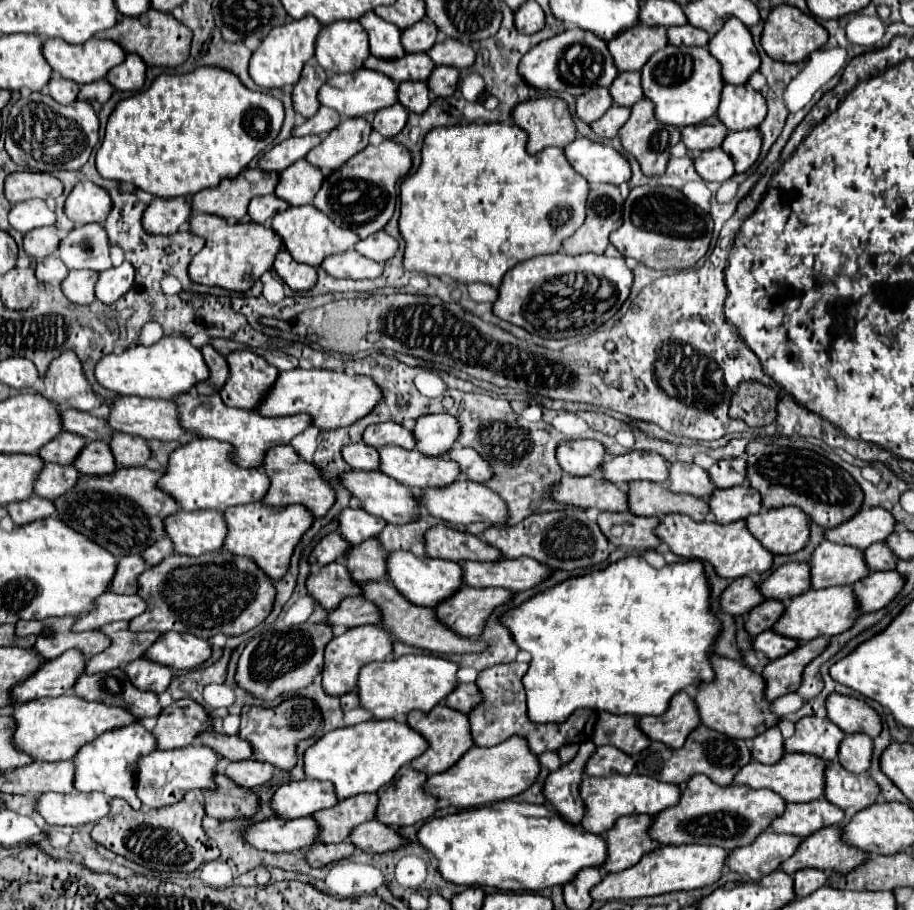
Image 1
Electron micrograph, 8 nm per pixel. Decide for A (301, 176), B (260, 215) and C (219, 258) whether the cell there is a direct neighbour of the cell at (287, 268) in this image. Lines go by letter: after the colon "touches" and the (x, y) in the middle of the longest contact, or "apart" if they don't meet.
A: apart
B: apart
C: touches (275, 258)

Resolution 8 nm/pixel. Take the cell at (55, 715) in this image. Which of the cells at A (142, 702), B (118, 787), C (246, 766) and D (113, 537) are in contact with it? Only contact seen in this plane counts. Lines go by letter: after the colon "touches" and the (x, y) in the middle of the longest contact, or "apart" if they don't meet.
A: touches (105, 704)
B: touches (99, 734)
C: apart
D: apart

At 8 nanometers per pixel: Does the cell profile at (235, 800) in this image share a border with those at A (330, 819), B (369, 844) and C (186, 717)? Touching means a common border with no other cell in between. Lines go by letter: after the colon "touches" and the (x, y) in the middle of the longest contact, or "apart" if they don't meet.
A: apart
B: apart
C: apart

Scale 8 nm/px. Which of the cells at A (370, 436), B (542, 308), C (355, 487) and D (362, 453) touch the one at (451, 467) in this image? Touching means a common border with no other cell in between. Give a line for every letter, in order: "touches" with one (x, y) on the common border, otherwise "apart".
A: touches (396, 445)
B: apart
C: touches (396, 480)
D: touches (378, 458)

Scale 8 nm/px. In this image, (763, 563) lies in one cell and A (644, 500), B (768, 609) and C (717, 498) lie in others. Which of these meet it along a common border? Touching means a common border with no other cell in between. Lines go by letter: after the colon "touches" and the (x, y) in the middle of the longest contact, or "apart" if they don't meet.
A: touches (686, 516)
B: apart
C: touches (727, 523)

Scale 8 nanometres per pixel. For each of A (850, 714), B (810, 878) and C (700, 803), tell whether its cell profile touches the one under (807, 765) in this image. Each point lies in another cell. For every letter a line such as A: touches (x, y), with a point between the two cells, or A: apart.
A: apart
B: apart
C: touches (762, 788)

